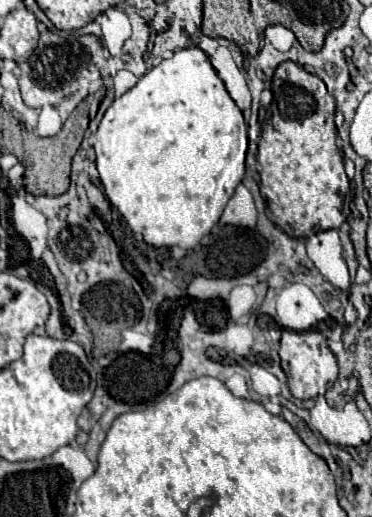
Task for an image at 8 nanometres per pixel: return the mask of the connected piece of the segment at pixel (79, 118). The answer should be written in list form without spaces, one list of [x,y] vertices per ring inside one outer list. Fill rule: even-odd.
[[[78,106],[74,110],[74,114],[64,122],[62,130],[52,136],[52,138],[40,138],[40,136],[28,136],[26,140],[26,146],[22,144],[22,156],[20,156],[20,162],[24,162],[24,186],[26,186],[26,192],[34,194],[34,196],[60,196],[68,190],[70,186],[70,162],[72,162],[72,156],[76,154],[80,142],[82,142],[82,136],[88,128],[88,108],[86,106]],[[54,158],[58,160],[60,158],[60,166],[62,168],[54,168],[58,166],[54,162]]]

